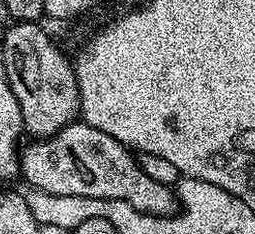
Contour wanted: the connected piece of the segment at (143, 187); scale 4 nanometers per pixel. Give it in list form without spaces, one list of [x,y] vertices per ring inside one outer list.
[[[77,121],[63,127],[49,139],[37,139],[23,148],[20,175],[29,188],[48,193],[66,193],[78,197],[117,199],[134,205],[144,214],[170,215],[177,210],[177,192],[154,181],[141,169],[137,156],[114,137]]]

